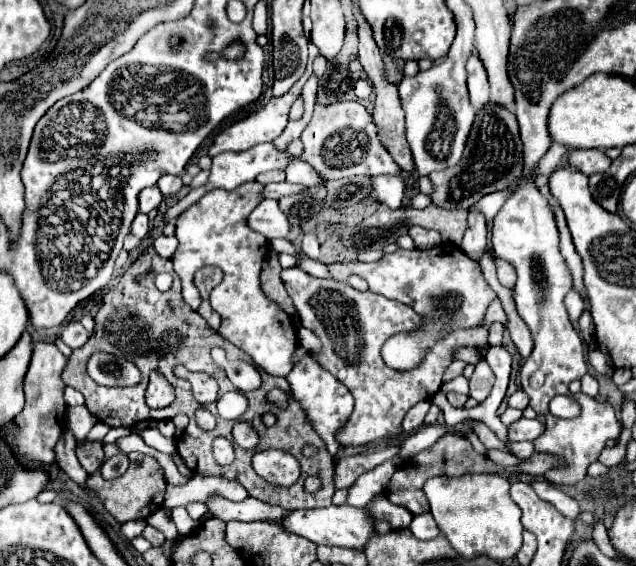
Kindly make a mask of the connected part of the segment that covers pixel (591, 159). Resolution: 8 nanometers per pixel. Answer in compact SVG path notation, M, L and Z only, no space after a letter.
M574 149L568 153L568 163L588 177L610 167L610 159L600 149Z

